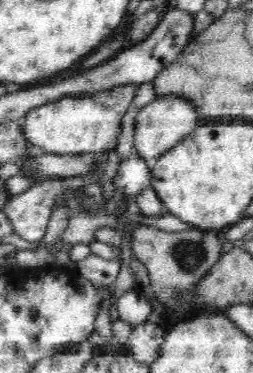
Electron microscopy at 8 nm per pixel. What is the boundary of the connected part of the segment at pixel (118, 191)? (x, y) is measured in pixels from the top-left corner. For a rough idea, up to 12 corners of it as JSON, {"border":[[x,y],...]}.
{"border":[[134,153],[113,177],[114,197],[151,186],[150,164]]}

